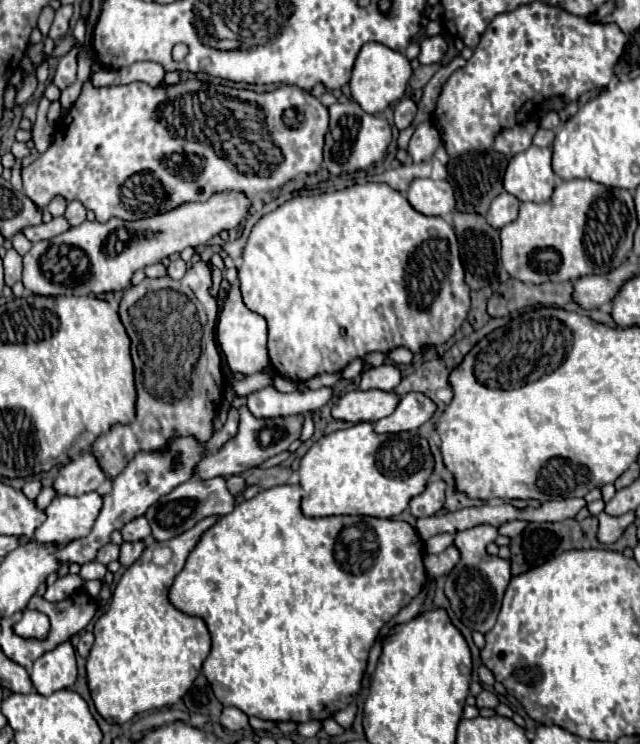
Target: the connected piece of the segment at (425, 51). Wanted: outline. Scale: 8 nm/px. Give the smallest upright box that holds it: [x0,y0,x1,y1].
[419,36,449,64]

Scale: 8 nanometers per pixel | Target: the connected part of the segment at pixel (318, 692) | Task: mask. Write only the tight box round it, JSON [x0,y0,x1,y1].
[169,486,425,722]

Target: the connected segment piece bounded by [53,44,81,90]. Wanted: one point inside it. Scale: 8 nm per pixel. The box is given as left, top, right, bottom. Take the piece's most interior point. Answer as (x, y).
(66, 73)

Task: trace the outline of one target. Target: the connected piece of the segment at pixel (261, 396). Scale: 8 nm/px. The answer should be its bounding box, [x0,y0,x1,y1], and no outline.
[247,386,333,418]

